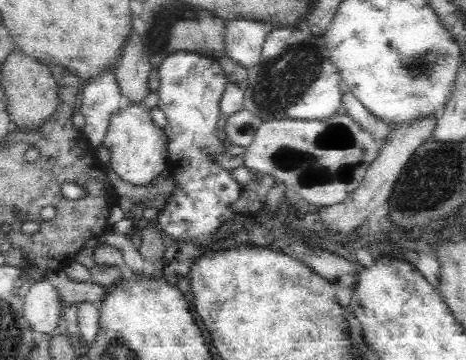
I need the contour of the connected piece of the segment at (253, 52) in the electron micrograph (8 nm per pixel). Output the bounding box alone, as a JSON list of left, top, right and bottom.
[224,19,273,67]

